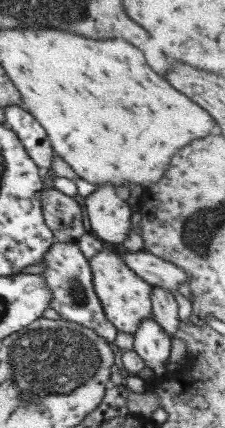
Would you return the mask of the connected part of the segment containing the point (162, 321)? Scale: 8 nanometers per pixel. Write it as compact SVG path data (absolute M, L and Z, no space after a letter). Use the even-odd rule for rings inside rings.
M151 286L150 300L153 319L171 336L178 328L178 311L182 301L158 286Z

